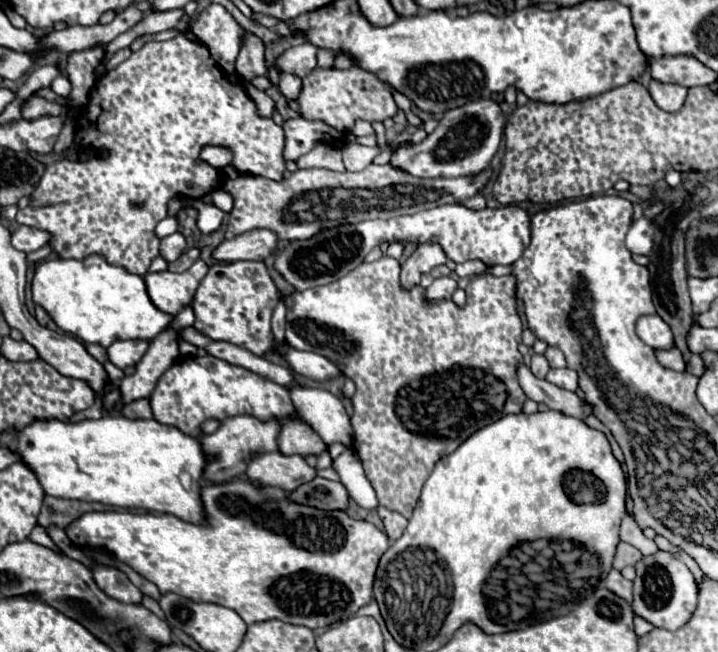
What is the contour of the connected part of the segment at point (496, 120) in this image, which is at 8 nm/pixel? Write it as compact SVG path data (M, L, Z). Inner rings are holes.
M483 98L469 102L461 108L447 110L433 134L429 134L421 144L411 144L409 148L395 146L391 164L421 178L477 176L489 166L491 158L495 156L503 136L503 126L505 116L495 100Z

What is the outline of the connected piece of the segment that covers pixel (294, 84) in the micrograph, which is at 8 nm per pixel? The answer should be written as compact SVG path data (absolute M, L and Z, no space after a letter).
M281 74L279 76L279 90L287 100L293 100L301 92L301 78L291 76L291 74Z

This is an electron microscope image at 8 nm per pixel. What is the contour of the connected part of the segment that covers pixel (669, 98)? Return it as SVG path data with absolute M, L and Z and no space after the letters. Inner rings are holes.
M651 78L649 94L659 108L663 108L667 112L677 112L683 106L687 90L679 84L663 84L663 82L657 82Z

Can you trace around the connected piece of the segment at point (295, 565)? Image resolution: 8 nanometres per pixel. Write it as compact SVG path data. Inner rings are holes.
M233 480L233 482L225 482L225 484L211 484L205 486L201 490L209 490L209 500L203 502L203 512L205 512L205 522L203 524L191 524L191 522L183 522L181 518L173 516L173 514L149 514L149 512L115 512L115 510L107 510L107 512L87 512L83 516L79 516L77 520L73 520L65 532L69 536L69 540L73 542L73 546L77 548L105 548L107 552L111 552L117 560L125 562L127 566L131 566L137 574L141 574L143 578L147 578L149 582L153 582L161 594L167 592L175 592L179 596L185 596L193 602L213 602L225 608L235 610L247 624L255 624L255 622L263 622L263 620L281 620L281 622L289 622L295 626L307 626L311 630L315 628L325 628L331 626L339 620L347 620L351 618L361 606L369 604L373 598L373 578L375 578L375 570L379 564L379 558L383 556L383 552L389 548L389 538L385 532L381 532L379 528L375 528L371 522L367 520L357 520L351 518L347 512L343 510L319 510L313 506L305 506L305 504L297 504L293 500L289 500L289 492L275 488L275 486L259 486L251 480Z

